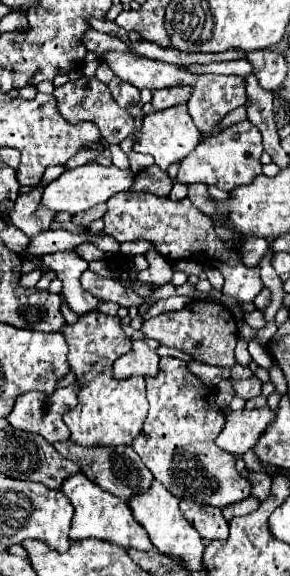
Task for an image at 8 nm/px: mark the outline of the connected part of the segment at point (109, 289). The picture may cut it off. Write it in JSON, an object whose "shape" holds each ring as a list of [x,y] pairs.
{"shape":[[[86,270],[82,274],[82,286],[84,290],[88,290],[90,294],[94,294],[98,300],[108,300],[108,302],[116,302],[124,308],[130,308],[130,306],[142,306],[144,300],[140,296],[134,294],[132,288],[120,284],[118,280],[114,278],[102,278],[90,270]]]}

